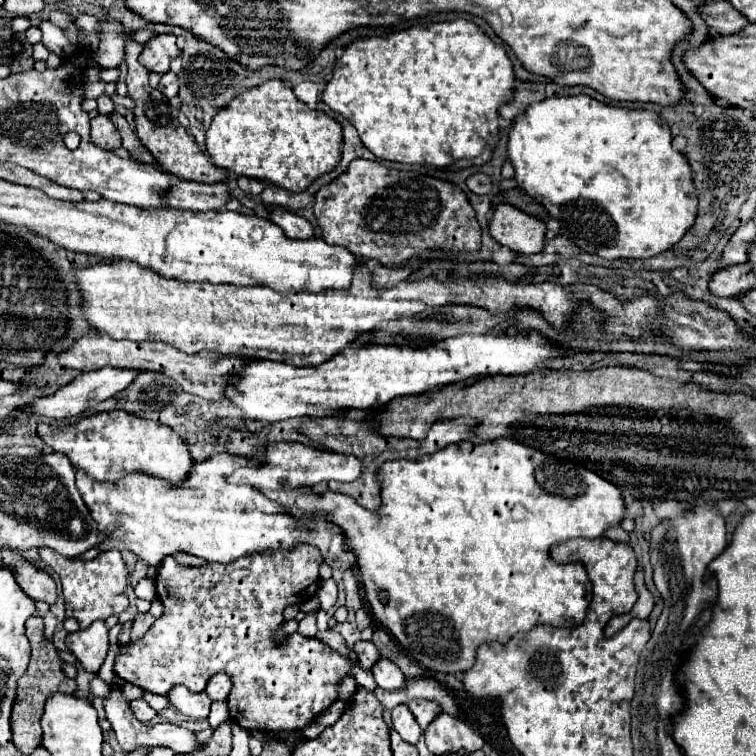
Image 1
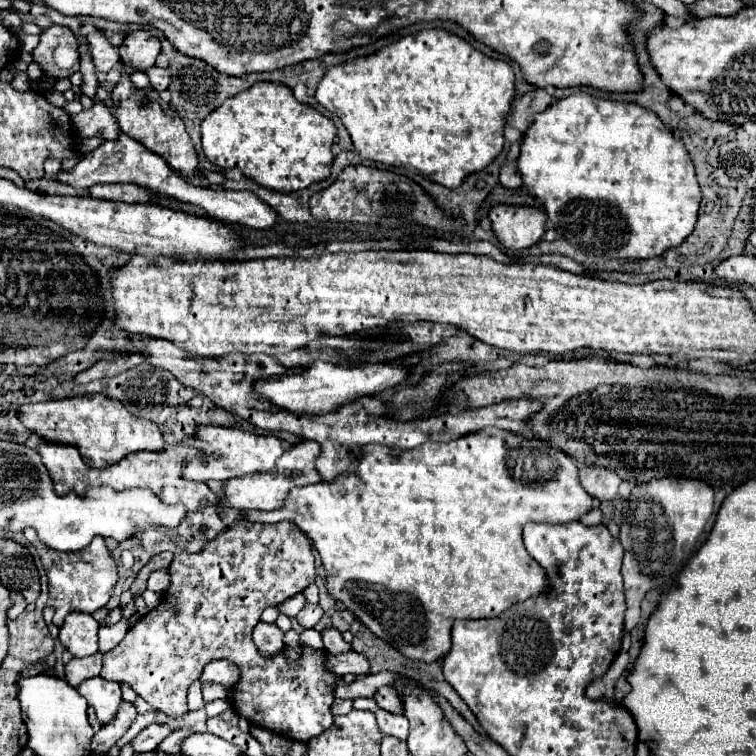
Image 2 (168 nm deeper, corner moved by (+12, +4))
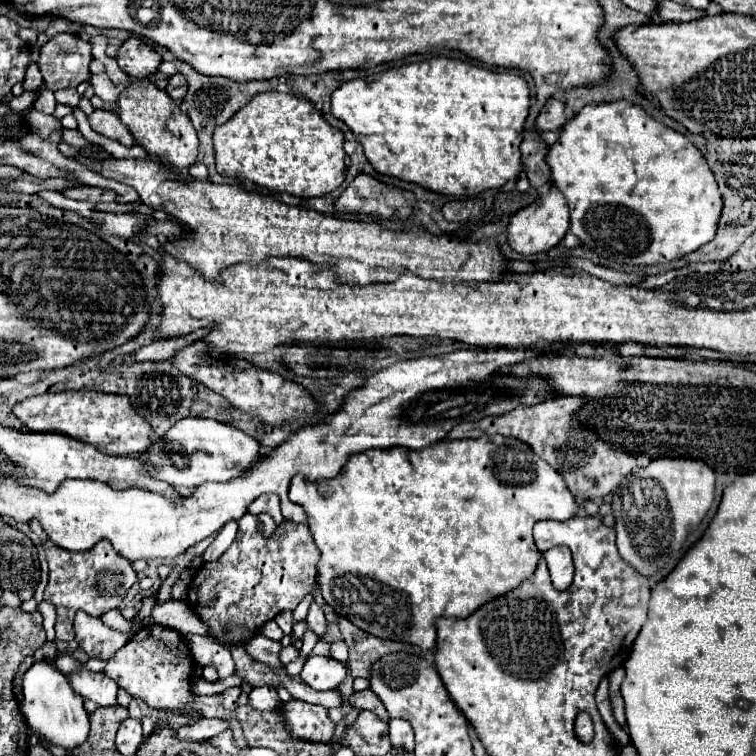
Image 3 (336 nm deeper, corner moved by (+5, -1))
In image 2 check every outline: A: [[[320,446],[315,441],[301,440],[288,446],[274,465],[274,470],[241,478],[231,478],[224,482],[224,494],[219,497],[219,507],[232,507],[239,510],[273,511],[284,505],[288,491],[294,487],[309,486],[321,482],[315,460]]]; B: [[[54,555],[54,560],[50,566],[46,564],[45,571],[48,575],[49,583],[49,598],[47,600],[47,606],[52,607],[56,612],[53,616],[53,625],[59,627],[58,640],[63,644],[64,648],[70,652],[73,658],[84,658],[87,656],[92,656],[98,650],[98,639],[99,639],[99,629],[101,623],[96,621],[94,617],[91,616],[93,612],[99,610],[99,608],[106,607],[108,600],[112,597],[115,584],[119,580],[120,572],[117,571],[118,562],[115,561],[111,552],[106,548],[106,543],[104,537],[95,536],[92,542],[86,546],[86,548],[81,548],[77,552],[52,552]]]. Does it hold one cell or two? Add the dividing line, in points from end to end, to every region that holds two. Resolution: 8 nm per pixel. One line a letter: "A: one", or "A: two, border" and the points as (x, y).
A: one
B: two, border (90, 615), (79, 611), (72, 611), (64, 619), (60, 627)

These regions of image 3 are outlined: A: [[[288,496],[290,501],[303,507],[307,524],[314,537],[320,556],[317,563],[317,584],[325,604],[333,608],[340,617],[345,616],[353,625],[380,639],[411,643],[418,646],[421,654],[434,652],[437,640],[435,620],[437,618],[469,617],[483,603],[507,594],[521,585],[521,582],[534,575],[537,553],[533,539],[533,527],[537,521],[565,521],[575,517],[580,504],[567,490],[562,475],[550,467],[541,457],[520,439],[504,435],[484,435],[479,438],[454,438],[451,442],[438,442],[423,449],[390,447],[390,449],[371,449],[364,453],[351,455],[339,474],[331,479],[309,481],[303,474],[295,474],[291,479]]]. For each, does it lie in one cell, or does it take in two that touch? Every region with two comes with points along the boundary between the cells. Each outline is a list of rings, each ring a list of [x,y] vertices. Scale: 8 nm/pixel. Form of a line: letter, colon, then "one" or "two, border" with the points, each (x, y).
A: one

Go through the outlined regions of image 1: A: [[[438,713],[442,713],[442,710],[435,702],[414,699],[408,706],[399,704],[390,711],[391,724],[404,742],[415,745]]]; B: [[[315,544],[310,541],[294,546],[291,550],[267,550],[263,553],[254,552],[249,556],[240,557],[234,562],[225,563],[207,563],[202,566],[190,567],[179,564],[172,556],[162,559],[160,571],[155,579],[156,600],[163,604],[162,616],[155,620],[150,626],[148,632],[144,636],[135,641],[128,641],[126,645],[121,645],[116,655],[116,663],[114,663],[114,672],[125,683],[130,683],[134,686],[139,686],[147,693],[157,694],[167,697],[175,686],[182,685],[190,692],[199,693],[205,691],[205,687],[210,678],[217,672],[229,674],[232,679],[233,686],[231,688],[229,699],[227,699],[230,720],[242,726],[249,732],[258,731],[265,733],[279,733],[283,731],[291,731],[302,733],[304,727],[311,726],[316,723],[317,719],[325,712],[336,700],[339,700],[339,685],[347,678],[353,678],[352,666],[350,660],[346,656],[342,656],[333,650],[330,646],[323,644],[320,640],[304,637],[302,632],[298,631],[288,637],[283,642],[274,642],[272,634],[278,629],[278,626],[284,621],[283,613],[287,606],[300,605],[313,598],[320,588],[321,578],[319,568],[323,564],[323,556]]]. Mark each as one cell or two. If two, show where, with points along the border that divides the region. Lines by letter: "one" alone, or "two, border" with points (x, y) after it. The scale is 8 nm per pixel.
A: two, border (408, 706), (415, 721), (423, 730)
B: one

